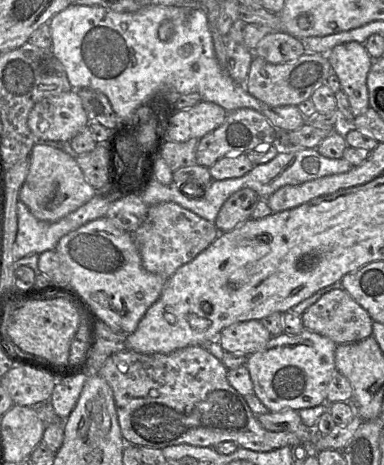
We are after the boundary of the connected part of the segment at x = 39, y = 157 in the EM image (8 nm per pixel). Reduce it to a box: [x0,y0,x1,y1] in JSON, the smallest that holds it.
[18,143,97,222]

